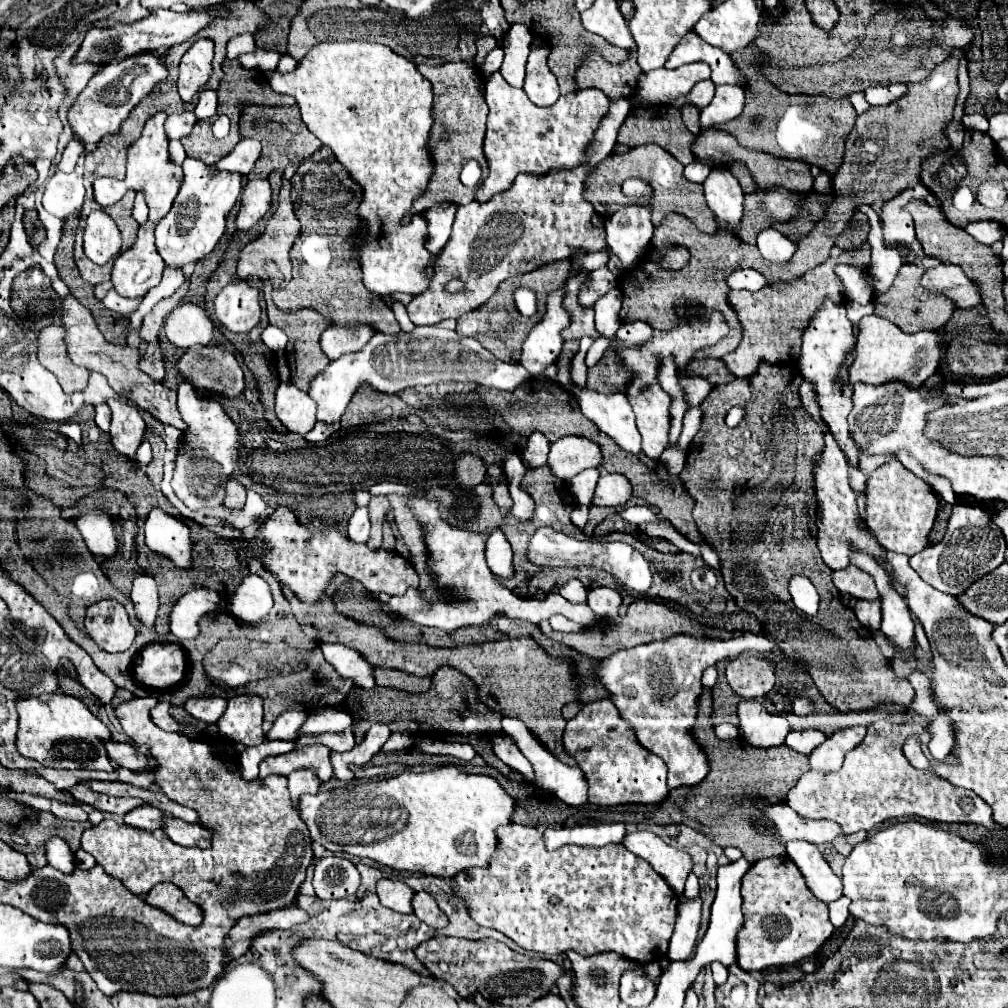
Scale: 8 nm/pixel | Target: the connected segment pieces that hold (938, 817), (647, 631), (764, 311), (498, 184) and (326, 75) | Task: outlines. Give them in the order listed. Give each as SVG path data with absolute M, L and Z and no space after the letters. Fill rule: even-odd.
M872 723L864 741L846 753L844 767L838 773L804 773L790 789L788 805L806 819L832 819L844 829L844 833L872 831L876 825L898 817L920 817L936 823L976 823L990 831L1000 831L1002 827L992 819L992 809L974 791L936 777L932 769L918 771L908 763L902 753L902 745L914 731L920 735L922 743L930 741L930 735L924 733L918 723ZM886 763L904 763L904 767L898 769L892 765L890 769Z
M640 599L640 601L634 601L630 607L628 607L628 613L616 621L612 619L600 619L598 623L594 623L592 629L586 629L582 633L560 633L560 631L552 631L550 625L542 623L542 633L546 637L550 637L552 641L558 641L558 643L564 643L572 649L576 649L578 653L584 653L588 657L594 657L594 659L604 659L608 655L612 655L616 649L630 649L630 647L636 647L640 643L652 643L652 641L662 641L662 639L668 639L676 633L690 633L690 635L696 635L696 637L722 637L724 639L724 631L722 633L712 633L714 629L710 627L696 627L692 625L692 619L662 605L662 603L656 603L656 601L648 601L648 599Z
M862 247L852 253L840 251L838 255L830 255L822 265L818 265L812 271L806 271L804 277L792 281L792 283L778 283L778 285L766 285L760 291L730 291L728 303L740 317L742 325L742 341L736 347L736 351L722 357L730 373L734 373L738 379L746 379L756 373L760 361L768 361L774 365L782 365L788 361L794 361L796 355L800 355L800 343L804 327L808 327L808 319L812 317L812 311L820 307L824 299L832 299L834 303L844 303L844 285L840 285L838 275L834 273L834 267L846 263L860 267L866 271L870 267L870 247Z
M500 71L486 81L486 103L490 107L488 131L484 139L484 155L488 159L488 177L476 189L474 201L486 203L496 193L512 187L516 175L546 175L556 169L580 167L586 159L586 147L592 143L596 127L608 113L610 99L598 89L580 89L560 97L552 107L534 105L524 89L510 87Z
M324 41L298 63L298 67L288 73L272 73L268 77L270 87L276 93L292 95L298 101L302 111L302 121L306 127L328 145L336 159L350 171L352 179L362 185L364 199L358 207L358 215L368 227L368 235L358 245L364 285L366 289L388 295L388 293L410 293L420 295L428 289L430 279L424 269L438 261L426 247L426 219L422 215L412 215L410 223L402 225L404 215L408 213L414 199L424 191L428 179L434 171L434 163L428 157L428 137L432 127L432 87L416 71L414 63L396 55L386 45L376 43L358 43L358 41Z

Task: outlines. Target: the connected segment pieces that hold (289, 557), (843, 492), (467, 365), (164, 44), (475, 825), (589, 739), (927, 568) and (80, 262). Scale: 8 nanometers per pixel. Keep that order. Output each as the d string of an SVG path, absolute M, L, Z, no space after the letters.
M278 507L272 517L260 527L260 533L272 549L260 549L258 559L262 561L266 571L270 571L280 583L288 585L302 601L316 603L324 595L328 581L336 573L358 579L372 595L402 595L408 587L418 587L416 569L398 553L390 553L384 549L370 551L366 545L352 543L348 537L340 535L336 527L312 535L286 507Z
M826 431L826 445L820 453L820 459L816 463L816 481L814 481L814 495L816 495L816 527L818 527L818 549L822 553L824 563L830 569L844 569L850 565L850 549L856 547L856 551L868 553L874 561L878 561L884 571L890 577L890 583L894 585L892 577L892 565L886 559L886 549L880 547L878 539L868 531L868 527L862 523L862 517L858 513L856 505L856 493L850 487L848 479L848 463L836 445L834 437Z
M416 327L412 333L376 333L360 351L332 361L324 373L312 381L308 395L318 403L316 419L324 425L334 425L340 421L352 395L362 385L370 385L386 395L396 395L408 387L430 385L436 381L472 381L484 387L514 391L514 387L528 381L528 377L528 371L524 371L520 363L504 363L496 359L472 337L440 327Z
M154 9L148 17L136 21L136 23L116 23L112 27L92 27L86 31L84 41L80 49L76 51L72 63L96 63L96 65L108 65L132 55L138 55L140 51L166 51L172 45L184 43L186 39L194 37L202 27L210 25L216 11L188 11L188 13L174 13L168 9Z
M446 765L424 773L408 771L378 783L356 783L356 789L328 789L318 795L302 795L296 809L310 831L310 839L332 853L350 853L362 859L374 859L396 871L450 879L458 871L488 865L496 849L494 831L500 825L510 823L514 799L496 783L496 779L468 775L454 765Z
M612 699L586 703L574 719L566 721L562 741L588 781L588 803L604 807L624 803L648 805L662 803L668 797L664 761L640 745L634 727L620 717Z
M954 505L944 539L912 555L910 567L920 575L920 579L924 579L934 589L948 595L962 595L968 585L972 585L976 579L984 577L986 573L1004 563L1004 551L1006 541L1002 537L1002 531L994 525L994 521L984 509Z
M82 229L76 231L76 241L74 241L74 261L76 261L76 267L80 271L80 277L92 285L98 285L98 283L104 283L110 279L110 269L112 265L96 265L92 263L84 251L82 251Z

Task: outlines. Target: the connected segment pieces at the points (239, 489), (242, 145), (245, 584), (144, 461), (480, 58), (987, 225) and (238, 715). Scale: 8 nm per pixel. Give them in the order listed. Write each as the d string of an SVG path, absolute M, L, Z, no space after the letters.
M228 479L226 481L226 497L222 501L222 507L234 511L234 509L242 509L246 503L246 489L242 483L238 483L236 479Z
M242 139L232 153L228 153L222 161L214 165L214 171L230 171L230 173L240 173L248 175L260 157L260 143L252 139Z
M246 575L242 579L242 585L238 585L228 597L227 604L231 613L234 613L236 617L248 619L248 623L254 623L254 621L260 621L272 609L272 593L270 593L268 583L262 577Z
M143 441L136 451L136 463L139 465L147 465L151 462L152 453L149 442Z
M480 37L476 41L476 47L478 47L478 55L476 55L476 65L482 65L484 63L484 57L488 55L488 51L492 51L496 47L496 39L494 37Z
M978 221L978 223L970 223L964 227L974 239L978 239L984 245L992 245L996 241L1000 241L1004 237L1004 229L1000 223L994 221Z
M244 693L242 697L230 697L228 709L218 721L220 735L228 737L234 743L242 745L260 745L266 741L264 735L263 700L253 693Z

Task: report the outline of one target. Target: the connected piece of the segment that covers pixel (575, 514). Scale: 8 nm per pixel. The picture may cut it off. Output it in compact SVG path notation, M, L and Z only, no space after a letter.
M578 505L578 507L572 511L570 519L572 519L572 523L574 523L578 529L584 529L584 525L586 525L586 521L588 521L588 507L586 507L586 505Z

